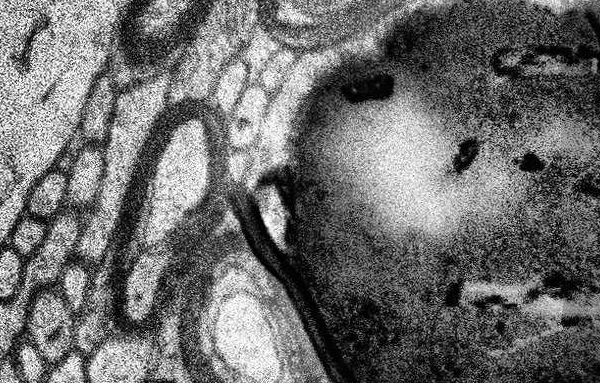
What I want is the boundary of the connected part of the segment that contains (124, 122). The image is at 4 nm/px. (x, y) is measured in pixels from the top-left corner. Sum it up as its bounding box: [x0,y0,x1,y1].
[76,83,170,264]

